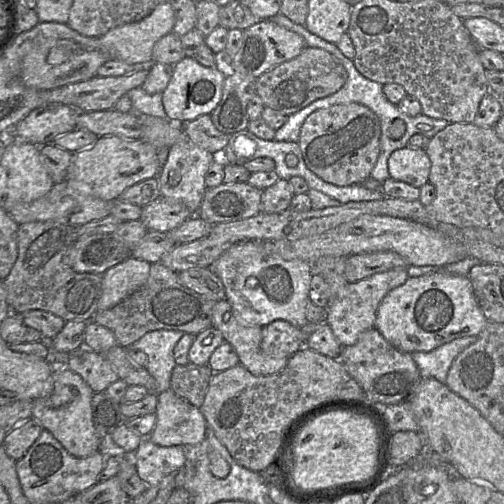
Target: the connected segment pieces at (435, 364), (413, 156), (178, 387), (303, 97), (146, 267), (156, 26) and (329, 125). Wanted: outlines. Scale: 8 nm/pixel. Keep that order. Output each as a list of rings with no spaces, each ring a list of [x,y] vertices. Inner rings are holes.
[[[468,336],[452,340],[429,352],[410,353],[421,379],[433,378],[446,384],[447,374],[454,359],[467,347],[477,342],[479,336]]]
[[[405,147],[395,150],[388,158],[388,172],[395,181],[421,188],[428,183],[430,159],[424,149]]]
[[[208,364],[176,365],[172,371],[170,390],[196,408],[200,408],[214,373],[217,372],[213,372]]]
[[[306,46],[297,57],[259,76],[255,81],[255,91],[264,106],[287,117],[315,100],[334,94],[346,81],[347,72],[337,58],[321,48]]]
[[[129,256],[102,274],[102,293],[98,301],[97,310],[103,311],[113,308],[144,285],[149,276],[150,265],[146,261]]]
[[[166,1],[142,20],[115,27],[99,36],[99,39],[110,60],[151,64],[154,45],[160,38],[172,33],[173,27],[174,11]]]
[[[358,103],[320,108],[304,121],[297,142],[307,168],[336,186],[361,184],[370,177],[380,153],[380,120]]]

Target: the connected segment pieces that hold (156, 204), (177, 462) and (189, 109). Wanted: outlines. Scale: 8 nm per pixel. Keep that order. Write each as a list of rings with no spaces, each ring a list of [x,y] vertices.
[[[161,195],[142,207],[140,221],[148,231],[169,233],[182,225],[193,213],[182,203]]]
[[[148,437],[132,455],[139,477],[147,486],[157,486],[164,477],[184,467],[186,457],[181,445],[162,447],[154,444]]]
[[[184,57],[173,66],[173,75],[162,92],[162,103],[167,119],[186,123],[202,115],[210,115],[221,99],[225,77],[216,68],[204,67],[192,57]]]

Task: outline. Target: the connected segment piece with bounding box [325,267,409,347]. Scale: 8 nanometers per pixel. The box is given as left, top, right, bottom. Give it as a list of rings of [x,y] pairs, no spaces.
[[[394,268],[394,269],[391,269],[389,271],[386,271],[386,272],[381,272],[381,273],[377,273],[377,274],[374,274],[368,278],[365,278],[363,280],[360,280],[360,281],[357,281],[357,282],[352,282],[352,283],[348,283],[342,290],[341,292],[338,294],[338,296],[334,299],[331,299],[330,298],[330,288],[329,288],[329,305],[327,306],[326,308],[326,317],[325,317],[325,322],[331,327],[332,331],[333,331],[333,334],[334,336],[336,337],[336,339],[338,340],[338,342],[341,344],[342,347],[346,347],[346,346],[351,346],[353,345],[354,343],[356,343],[356,341],[358,340],[358,337],[365,331],[371,329],[371,328],[374,328],[374,325],[375,325],[375,320],[376,320],[376,315],[377,315],[377,310],[378,310],[378,307],[381,303],[381,301],[383,300],[383,298],[393,289],[403,285],[407,279],[409,278],[409,275],[406,271],[405,268]]]

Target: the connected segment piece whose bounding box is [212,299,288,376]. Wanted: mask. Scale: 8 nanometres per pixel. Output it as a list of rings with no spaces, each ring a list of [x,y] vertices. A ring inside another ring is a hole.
[[[224,299],[212,308],[212,327],[219,330],[231,344],[239,358],[239,365],[255,376],[266,376],[281,371],[287,358],[274,358],[261,350],[262,328],[245,326],[234,315],[230,303]]]

